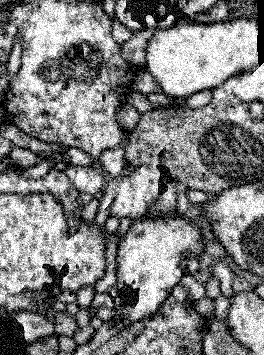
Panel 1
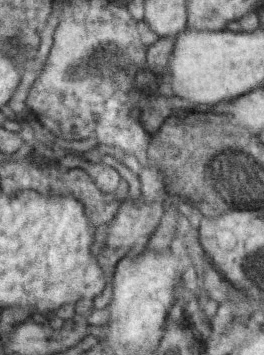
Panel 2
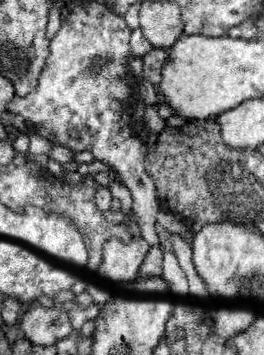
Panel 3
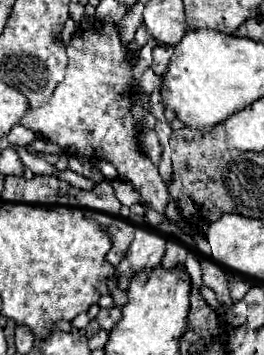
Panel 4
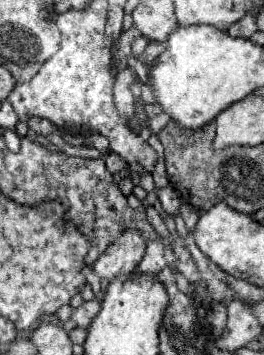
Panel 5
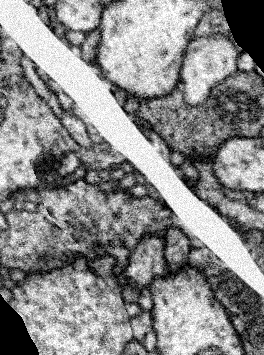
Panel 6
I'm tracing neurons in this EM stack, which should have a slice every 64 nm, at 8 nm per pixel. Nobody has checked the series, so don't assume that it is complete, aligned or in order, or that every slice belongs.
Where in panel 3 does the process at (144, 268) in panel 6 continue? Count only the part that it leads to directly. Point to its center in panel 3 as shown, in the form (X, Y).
(121, 262)

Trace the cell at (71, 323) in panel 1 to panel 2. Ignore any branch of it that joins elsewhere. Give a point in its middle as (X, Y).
(69, 339)

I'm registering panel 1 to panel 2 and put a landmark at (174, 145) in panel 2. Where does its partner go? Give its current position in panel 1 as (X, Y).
(151, 141)

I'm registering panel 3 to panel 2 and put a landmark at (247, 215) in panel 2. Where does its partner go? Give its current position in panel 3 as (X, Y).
(242, 229)

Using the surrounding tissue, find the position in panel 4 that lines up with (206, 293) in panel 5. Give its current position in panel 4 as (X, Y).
(226, 292)

